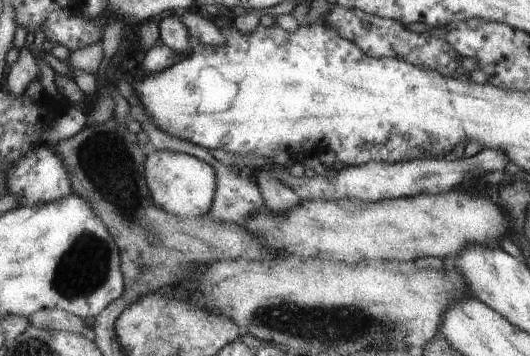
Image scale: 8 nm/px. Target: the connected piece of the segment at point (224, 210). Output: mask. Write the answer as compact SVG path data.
M193 144L193 148L187 148L187 154L197 154L199 158L209 162L213 160L211 164L218 173L218 191L208 217L241 225L251 215L265 208L266 202L255 175L249 180L241 178L198 144Z

